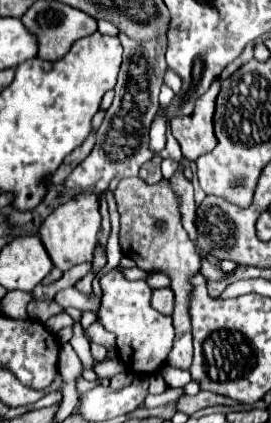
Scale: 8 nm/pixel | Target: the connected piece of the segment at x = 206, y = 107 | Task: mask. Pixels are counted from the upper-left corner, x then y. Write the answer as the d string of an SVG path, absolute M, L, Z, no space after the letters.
M215 79L213 87L197 99L191 117L177 117L171 121L173 137L179 141L185 161L193 163L201 155L213 151L217 145L213 135L213 103L217 97L217 87L219 79Z

